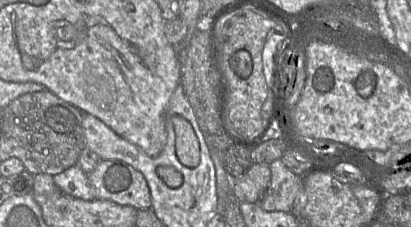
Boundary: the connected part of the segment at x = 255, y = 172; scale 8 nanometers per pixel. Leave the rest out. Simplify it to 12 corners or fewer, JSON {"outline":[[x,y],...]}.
{"outline":[[253,163],[238,179],[239,202],[257,203],[271,180],[270,164]]}

